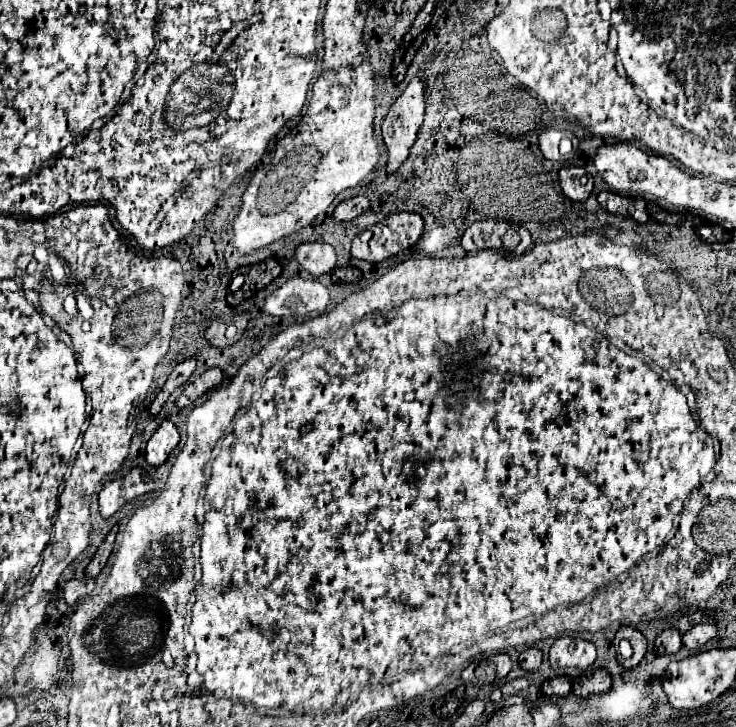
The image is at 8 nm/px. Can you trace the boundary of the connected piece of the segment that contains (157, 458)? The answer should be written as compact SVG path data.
M165 420L147 442L147 450L145 450L147 462L151 466L161 466L169 458L169 454L175 450L177 444L179 444L177 426L171 420Z

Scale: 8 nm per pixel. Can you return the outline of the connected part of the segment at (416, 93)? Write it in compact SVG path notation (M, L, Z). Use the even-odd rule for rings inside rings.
M419 78L411 80L401 98L391 106L383 120L383 142L387 146L387 176L395 174L397 168L407 160L415 136L423 124L425 112L425 82Z

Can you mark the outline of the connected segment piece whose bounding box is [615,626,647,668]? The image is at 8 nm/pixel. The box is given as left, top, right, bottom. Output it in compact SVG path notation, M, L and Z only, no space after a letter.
M621 626L619 632L617 632L617 636L615 636L615 642L623 640L623 638L629 640L629 644L631 644L631 648L633 648L633 656L627 658L627 660L619 656L619 664L621 664L623 668L635 668L635 666L643 660L645 652L647 652L647 640L645 640L645 636L643 636L639 630L635 630L635 628L631 628L631 626Z

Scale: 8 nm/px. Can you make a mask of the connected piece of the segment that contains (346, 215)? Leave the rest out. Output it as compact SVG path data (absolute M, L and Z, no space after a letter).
M355 196L355 198L343 200L343 202L333 210L333 218L339 220L339 222L353 220L353 218L361 216L367 208L369 208L369 200L367 200L365 196Z

